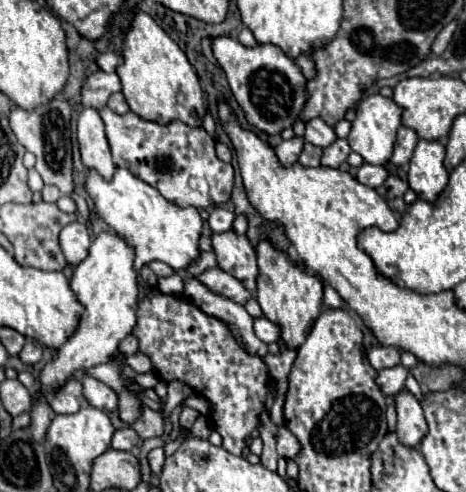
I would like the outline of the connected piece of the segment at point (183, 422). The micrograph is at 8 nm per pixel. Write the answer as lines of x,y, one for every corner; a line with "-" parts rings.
185,407
183,411
181,411
181,417
179,417
179,425
183,427
183,429
191,429
191,425
195,423
195,419
199,417
199,411
195,411
195,409
191,409
191,407

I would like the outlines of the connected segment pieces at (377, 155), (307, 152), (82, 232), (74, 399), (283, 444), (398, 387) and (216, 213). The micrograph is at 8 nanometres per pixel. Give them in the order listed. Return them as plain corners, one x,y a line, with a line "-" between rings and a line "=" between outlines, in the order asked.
369,95
365,99
361,99
361,103
357,105
357,117
351,125
351,133
347,137
349,147
359,153
367,163
373,165
383,165
385,161
389,161
391,153
393,153
393,145
397,139
397,129
401,125
401,113
403,109
395,105
393,99
383,97
383,95
=
305,143
303,153
301,153
301,157
299,157
299,163
301,163
303,167
319,167
321,153
323,153
323,149
313,147
311,143
=
79,221
65,225
59,233
59,245
61,245
61,251
67,259
67,265
69,267
79,265
87,257
89,245
91,245
91,237
89,237
87,227
=
67,379
55,395
49,397
49,405
55,413
77,413
83,403
83,385
79,379
=
279,425
279,431
277,431
277,453
285,459
293,459
297,457
301,451
301,445
297,441
297,437
285,427
285,425
=
397,365
397,367
389,367
385,371
379,371
377,375
377,385
381,387
381,391
385,395
397,395
403,391
405,387
405,379
407,379
409,371
403,367
403,365
=
215,207
215,209
211,211
209,225
211,225
213,233
225,233
225,231
231,231
233,219
235,219
235,215
233,215
229,209
225,209
225,207

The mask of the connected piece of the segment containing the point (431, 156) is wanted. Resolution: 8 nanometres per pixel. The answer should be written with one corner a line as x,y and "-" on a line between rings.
419,141
407,173
409,187
423,201
435,201
447,187
449,173
443,165
445,147
439,141

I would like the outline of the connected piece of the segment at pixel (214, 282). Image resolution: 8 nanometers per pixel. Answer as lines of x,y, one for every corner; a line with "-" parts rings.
219,267
207,269
201,275
197,275
195,279
199,283
203,283
205,287
209,287
213,293
219,293
219,295
235,301
235,303
241,303
241,305
251,297
249,291
245,291
245,287
241,287
241,283
237,283
237,279
233,275
225,273

